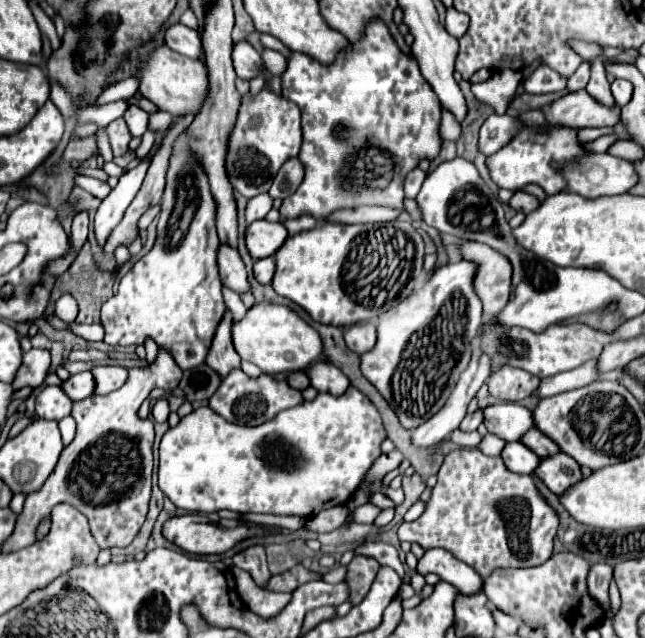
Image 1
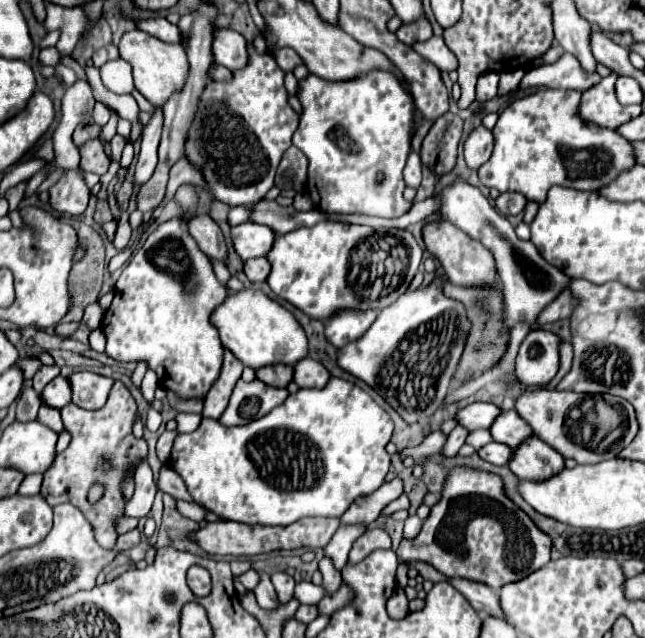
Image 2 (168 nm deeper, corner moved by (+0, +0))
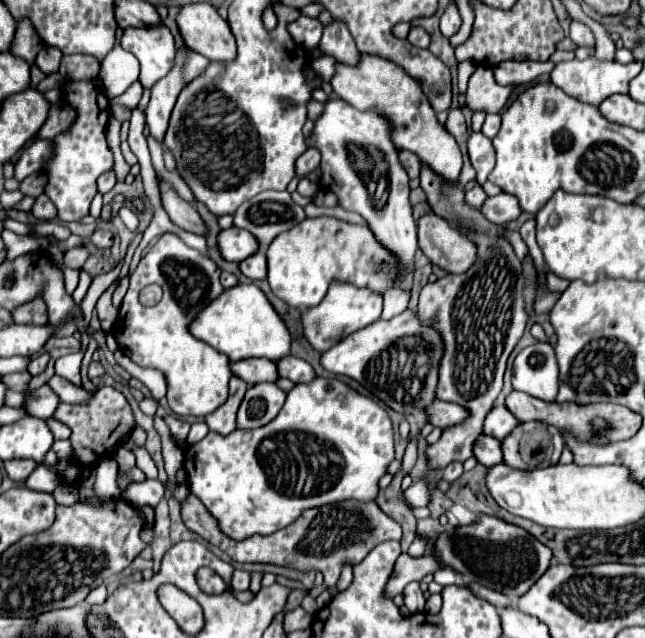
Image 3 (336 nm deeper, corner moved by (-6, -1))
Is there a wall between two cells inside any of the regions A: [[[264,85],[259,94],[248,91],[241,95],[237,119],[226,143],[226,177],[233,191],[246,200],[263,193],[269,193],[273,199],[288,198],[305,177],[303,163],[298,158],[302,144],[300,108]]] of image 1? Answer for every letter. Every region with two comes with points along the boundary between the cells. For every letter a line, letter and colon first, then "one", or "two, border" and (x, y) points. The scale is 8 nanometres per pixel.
A: two, border (297, 157), (290, 157), (278, 169), (267, 190), (268, 192)

